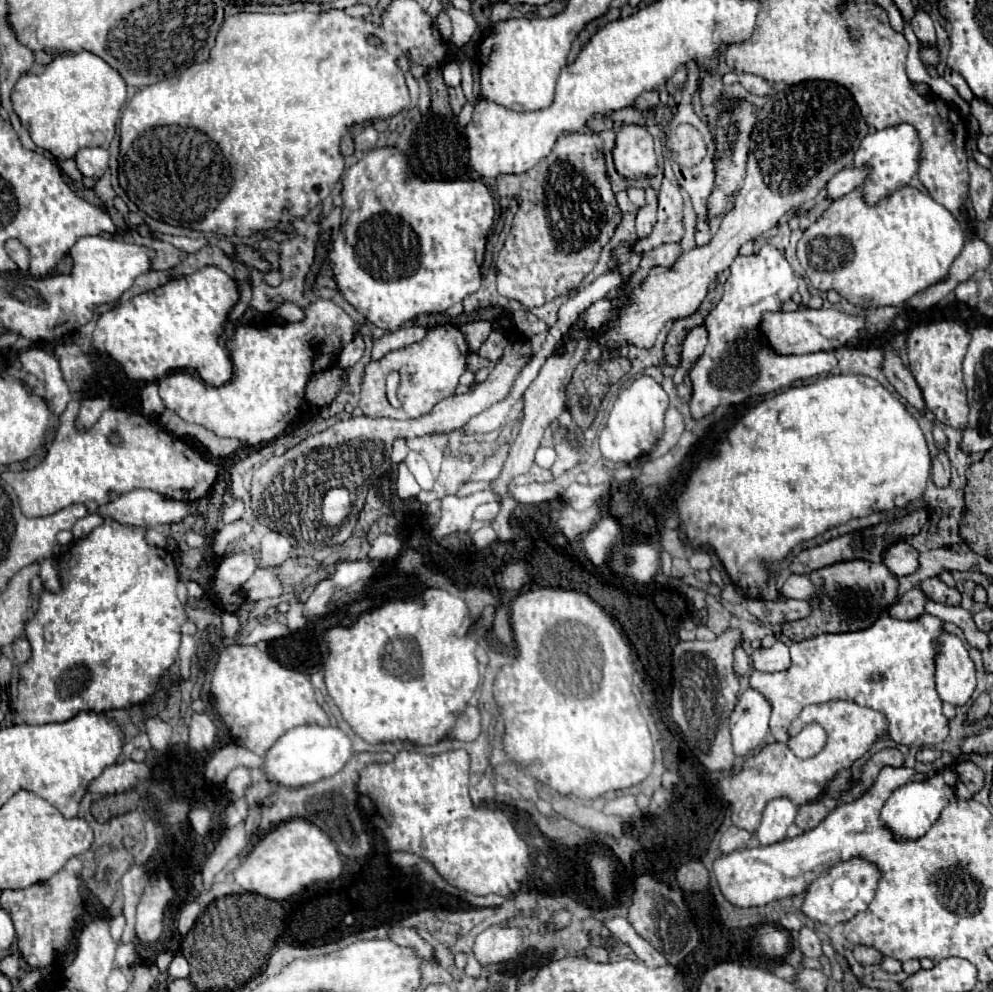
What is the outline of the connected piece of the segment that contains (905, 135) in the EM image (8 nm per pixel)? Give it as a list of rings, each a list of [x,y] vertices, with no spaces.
[[[887,127],[881,131],[867,133],[855,153],[855,165],[871,165],[871,175],[861,185],[865,199],[869,203],[877,203],[881,197],[907,185],[909,179],[917,173],[917,153],[919,153],[919,139],[915,131],[891,131],[891,127]]]

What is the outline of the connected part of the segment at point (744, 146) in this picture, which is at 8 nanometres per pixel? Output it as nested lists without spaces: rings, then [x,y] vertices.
[[[739,103],[737,111],[725,113],[719,119],[719,127],[717,127],[717,135],[715,135],[715,143],[717,143],[717,151],[715,151],[715,187],[709,195],[709,203],[707,203],[707,211],[709,215],[719,215],[725,213],[731,203],[727,201],[727,195],[733,195],[739,191],[743,177],[745,177],[745,161],[747,161],[747,151],[749,151],[749,135],[751,129],[755,125],[755,107],[751,107],[749,103]]]

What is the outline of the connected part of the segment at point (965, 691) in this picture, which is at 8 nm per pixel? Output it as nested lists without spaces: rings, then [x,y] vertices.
[[[943,633],[941,651],[935,663],[935,681],[941,701],[947,701],[955,707],[967,705],[977,689],[977,675],[965,645],[955,635]]]

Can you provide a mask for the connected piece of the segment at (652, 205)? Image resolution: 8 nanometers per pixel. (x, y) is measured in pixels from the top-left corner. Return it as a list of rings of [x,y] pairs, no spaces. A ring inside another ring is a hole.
[[[645,191],[647,195],[647,205],[643,209],[639,209],[637,219],[635,219],[635,227],[637,227],[637,239],[645,239],[651,235],[653,225],[657,223],[657,195],[655,191]]]

